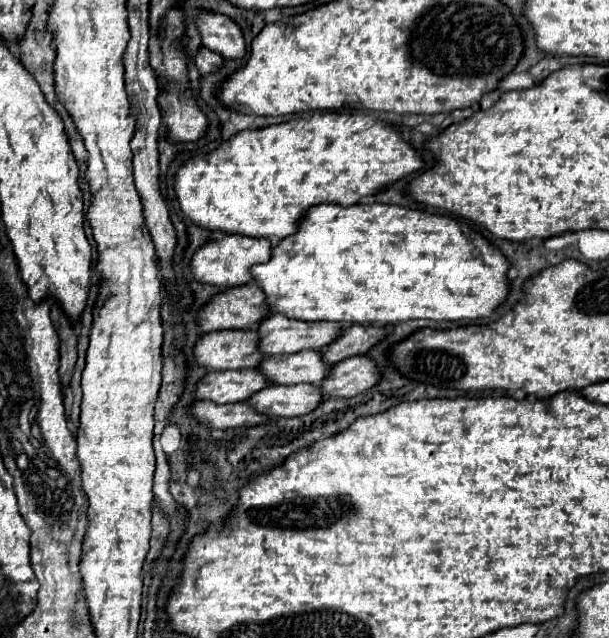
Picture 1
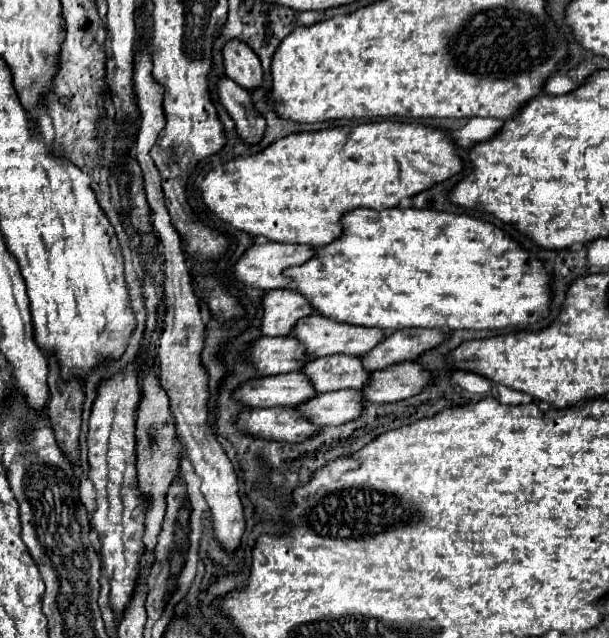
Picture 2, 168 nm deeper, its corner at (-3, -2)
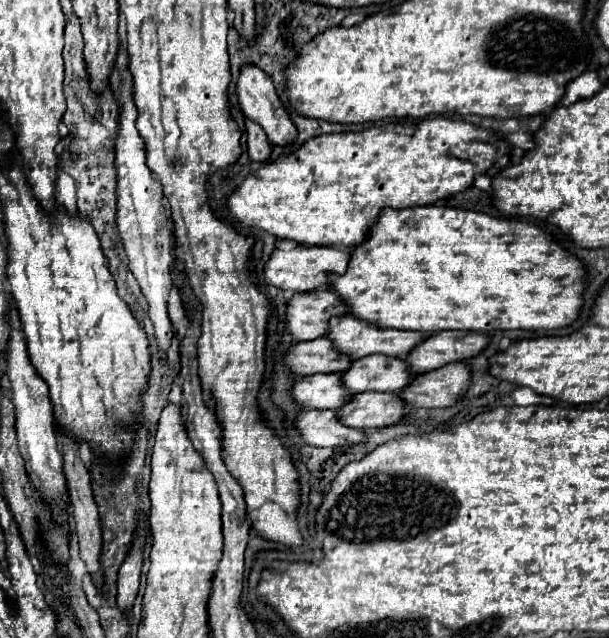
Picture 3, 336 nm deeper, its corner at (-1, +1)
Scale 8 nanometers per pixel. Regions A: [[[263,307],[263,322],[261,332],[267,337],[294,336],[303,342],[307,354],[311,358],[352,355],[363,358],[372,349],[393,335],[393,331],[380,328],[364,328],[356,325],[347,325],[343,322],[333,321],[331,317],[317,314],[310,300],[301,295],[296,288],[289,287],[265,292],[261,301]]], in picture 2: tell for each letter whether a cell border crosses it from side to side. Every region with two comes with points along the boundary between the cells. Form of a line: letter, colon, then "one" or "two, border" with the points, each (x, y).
A: two, border (316, 314), (314, 313), (300, 319), (293, 328), (293, 335)

